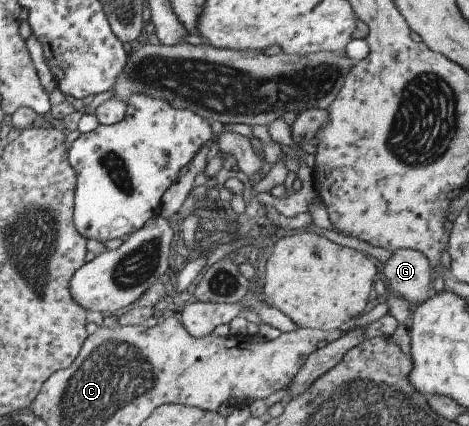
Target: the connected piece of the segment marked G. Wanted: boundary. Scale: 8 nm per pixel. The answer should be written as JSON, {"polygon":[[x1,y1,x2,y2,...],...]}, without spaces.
{"polygon":[[398,248,383,262,383,284,405,297,408,303,414,303,415,307,432,294,428,290,428,283,432,282,431,272,422,253,410,248]]}

